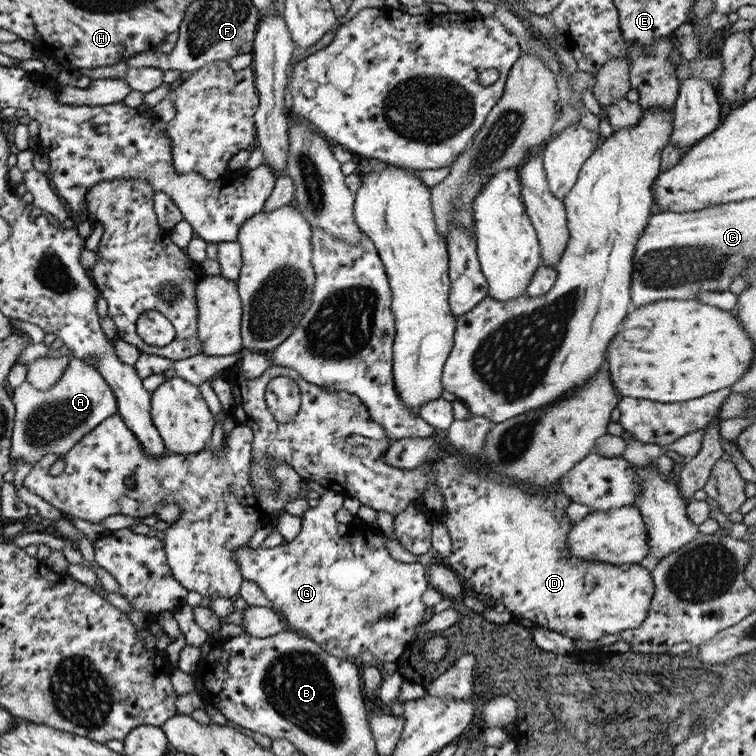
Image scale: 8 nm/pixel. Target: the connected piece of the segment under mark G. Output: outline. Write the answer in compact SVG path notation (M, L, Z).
M326 490L326 493L322 496L318 496L318 499L319 504L310 507L304 516L302 516L302 529L298 537L294 540L287 541L287 544L280 544L273 548L258 547L257 549L251 550L246 544L239 546L239 548L235 550L235 559L239 566L239 571L246 580L250 579L250 582L253 582L262 590L266 599L272 603L271 608L281 615L281 618L284 619L284 622L288 624L291 630L296 630L309 639L311 638L328 654L342 659L356 660L362 652L368 652L377 659L383 660L384 663L395 662L404 652L407 642L412 640L415 636L415 631L426 621L424 614L426 614L427 606L422 602L422 595L430 588L426 569L424 569L424 565L419 563L418 560L414 563L404 563L394 559L384 543L383 534L381 535L376 528L371 528L368 523L364 521L360 522L356 519L347 525L337 522L336 513L341 509L343 499L339 493Z

